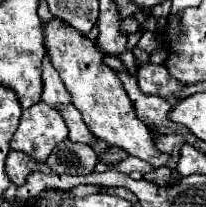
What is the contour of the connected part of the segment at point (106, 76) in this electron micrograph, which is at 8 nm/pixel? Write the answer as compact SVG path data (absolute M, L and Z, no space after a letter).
M53 17L51 21L43 23L43 43L51 65L59 71L67 91L73 97L73 105L83 113L83 121L97 139L103 139L107 145L117 145L129 155L151 163L153 167L167 165L169 155L155 147L149 127L137 117L135 105L131 103L121 79L111 67L105 65L105 55L99 51L93 39L73 29L59 17Z

